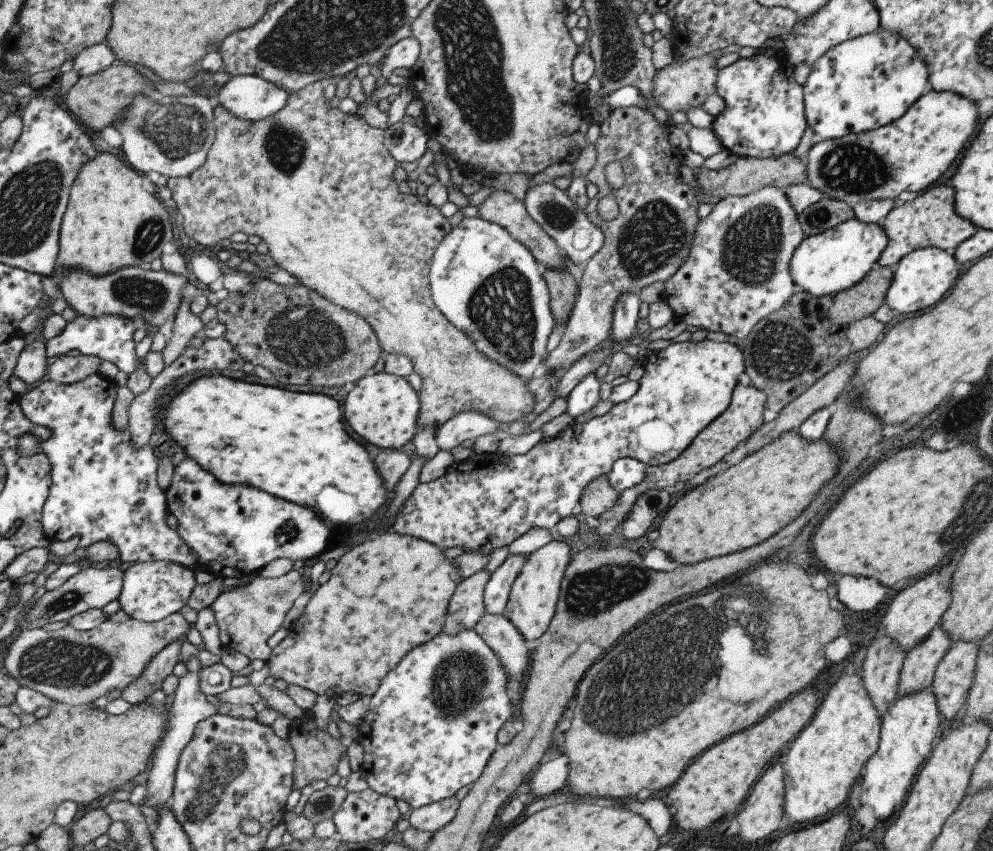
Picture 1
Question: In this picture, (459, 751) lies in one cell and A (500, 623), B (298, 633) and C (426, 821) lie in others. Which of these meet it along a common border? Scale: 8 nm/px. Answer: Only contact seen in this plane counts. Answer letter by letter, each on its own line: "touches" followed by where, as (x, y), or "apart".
A: touches (493, 653)
B: touches (400, 659)
C: touches (431, 802)

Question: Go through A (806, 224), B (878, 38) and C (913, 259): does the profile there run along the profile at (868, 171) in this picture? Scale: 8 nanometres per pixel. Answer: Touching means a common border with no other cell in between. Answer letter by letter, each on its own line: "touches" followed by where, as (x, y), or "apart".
A: touches (838, 200)
B: touches (877, 126)
C: apart

